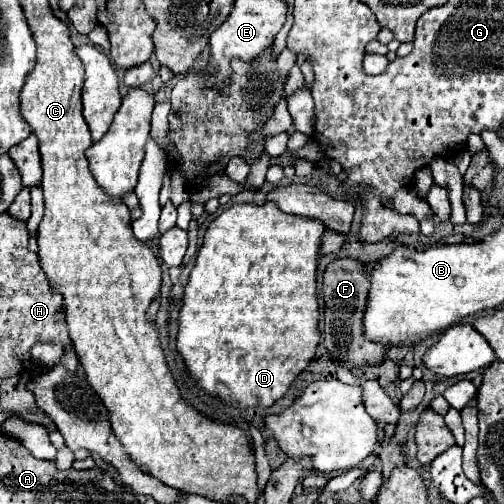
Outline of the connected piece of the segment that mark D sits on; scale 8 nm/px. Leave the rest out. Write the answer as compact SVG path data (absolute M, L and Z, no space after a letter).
M272 203L232 205L208 225L204 245L184 289L176 333L176 349L190 377L208 395L234 409L268 409L288 391L296 375L306 369L320 339L316 257L322 231L322 221L288 215Z

